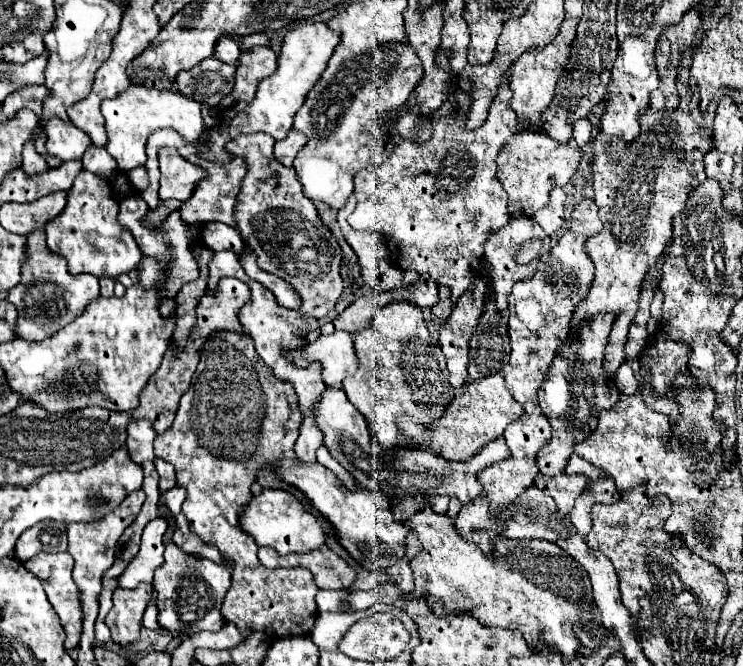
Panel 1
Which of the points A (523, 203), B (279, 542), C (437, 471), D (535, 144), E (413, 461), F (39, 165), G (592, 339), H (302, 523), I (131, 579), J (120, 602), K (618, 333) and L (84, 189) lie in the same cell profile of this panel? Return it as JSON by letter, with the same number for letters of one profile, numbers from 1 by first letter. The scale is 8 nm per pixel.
{"A":1,"B":2,"C":3,"D":1,"E":3,"F":4,"G":5,"H":2,"I":6,"J":7,"K":8,"L":9}

